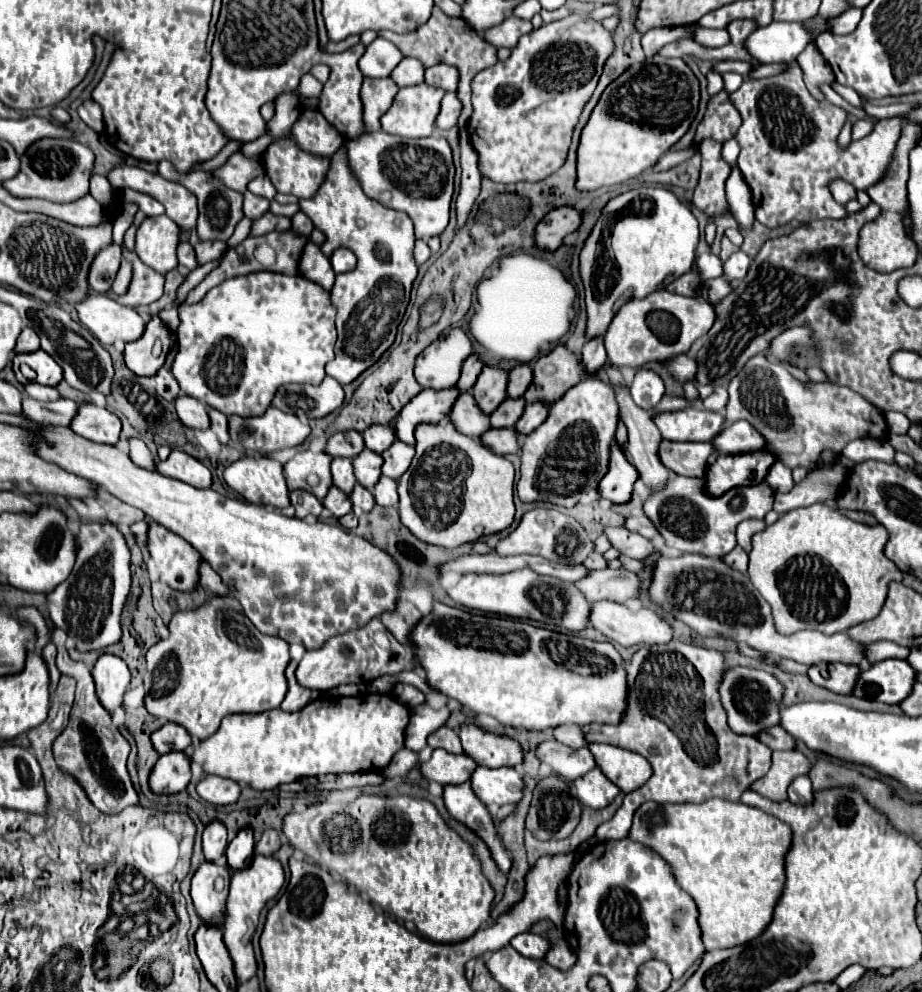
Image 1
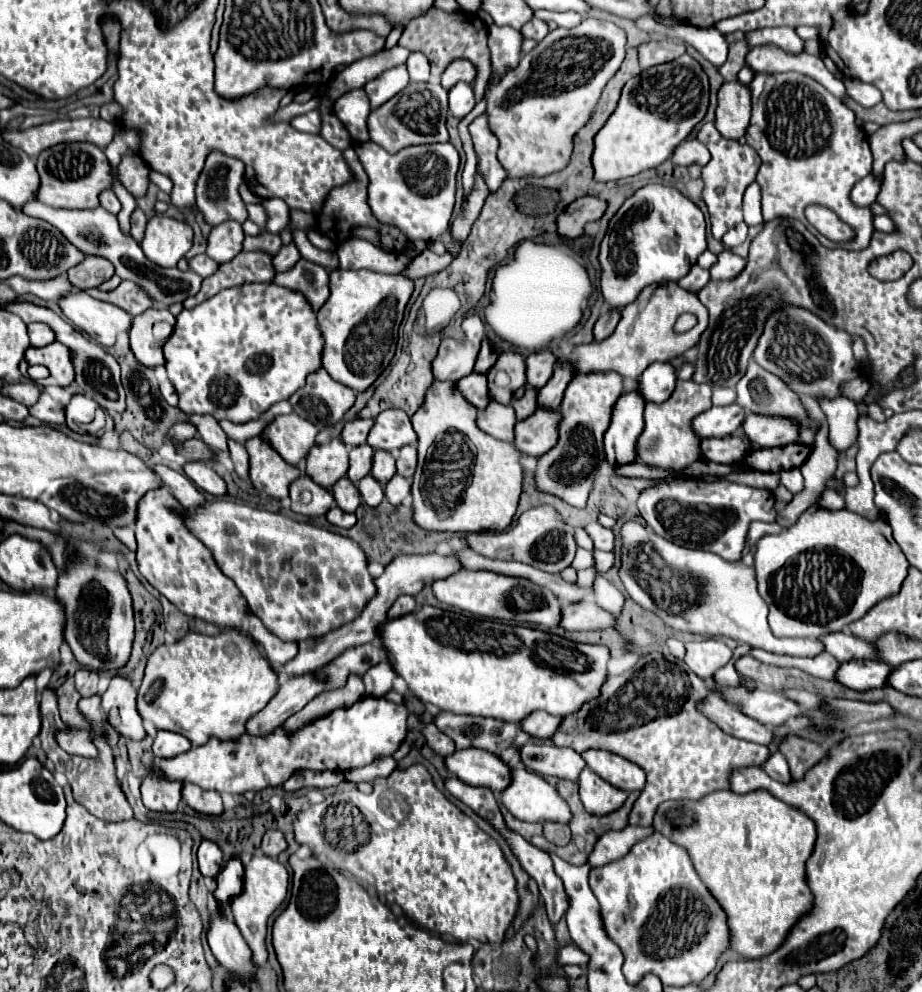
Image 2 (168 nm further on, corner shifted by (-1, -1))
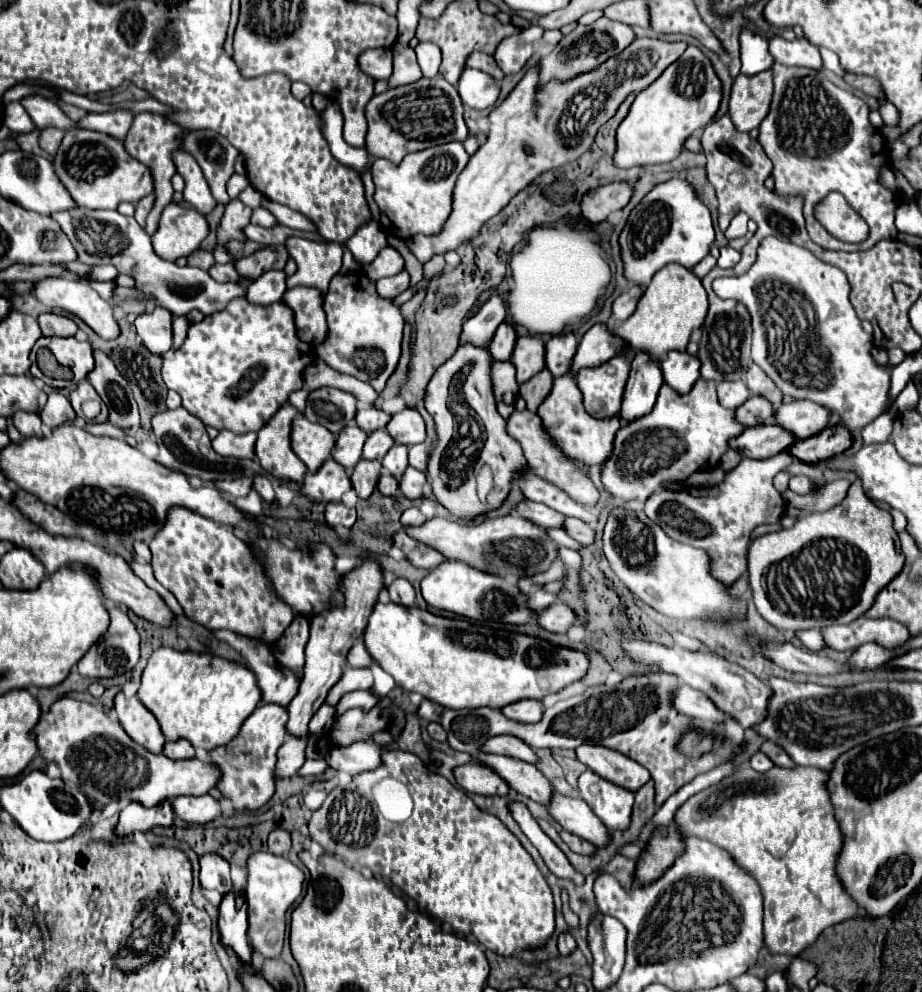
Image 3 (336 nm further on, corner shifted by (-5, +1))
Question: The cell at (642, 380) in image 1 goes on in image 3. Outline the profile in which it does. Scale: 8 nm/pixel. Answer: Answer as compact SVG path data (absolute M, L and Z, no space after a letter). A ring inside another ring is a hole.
M667 352L667 356L661 360L665 382L683 394L693 388L695 380L699 378L699 368L701 362L697 356L691 356L687 352Z

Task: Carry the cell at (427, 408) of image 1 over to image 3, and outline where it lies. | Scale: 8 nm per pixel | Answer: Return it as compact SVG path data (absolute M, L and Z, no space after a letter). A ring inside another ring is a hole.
M509 360L495 362L491 368L491 378L493 378L497 410L505 420L509 420L511 412L515 410L515 400L517 400L517 392L519 392L519 384L515 380L515 366Z

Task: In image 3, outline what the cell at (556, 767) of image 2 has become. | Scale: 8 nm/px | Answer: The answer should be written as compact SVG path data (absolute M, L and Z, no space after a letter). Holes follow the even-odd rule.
M493 736L491 740L487 740L487 744L483 744L481 752L485 754L503 754L503 756L511 756L511 758L519 758L525 760L529 764L537 762L537 756L533 752L531 746L527 746L523 740L515 738L515 736Z

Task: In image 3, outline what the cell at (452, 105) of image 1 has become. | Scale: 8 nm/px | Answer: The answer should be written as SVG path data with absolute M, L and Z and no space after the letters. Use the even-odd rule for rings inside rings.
M467 68L457 84L459 96L465 106L471 108L489 108L497 102L501 86L493 76L487 76L487 72L479 72L475 68Z

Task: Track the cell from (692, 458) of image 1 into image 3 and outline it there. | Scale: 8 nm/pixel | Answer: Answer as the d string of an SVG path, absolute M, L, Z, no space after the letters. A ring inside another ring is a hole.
M759 424L747 428L741 436L731 440L731 448L737 448L747 458L765 460L771 458L795 444L797 438L793 432L787 432L779 424Z

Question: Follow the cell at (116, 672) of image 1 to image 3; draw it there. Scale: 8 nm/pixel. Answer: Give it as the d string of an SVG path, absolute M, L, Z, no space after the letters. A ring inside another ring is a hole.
M119 692L115 696L115 710L117 710L123 730L137 744L143 744L143 748L147 748L149 752L155 752L155 754L163 752L165 736L155 720L155 716L141 704L141 700L137 696L125 698L125 694Z

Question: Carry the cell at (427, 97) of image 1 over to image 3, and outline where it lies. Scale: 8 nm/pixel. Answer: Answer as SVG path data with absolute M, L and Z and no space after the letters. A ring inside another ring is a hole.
M441 76L421 78L413 84L397 86L373 96L365 108L365 116L369 122L365 144L367 152L371 154L371 158L387 158L393 164L399 164L409 152L425 150L453 140L463 142L469 136L459 92Z

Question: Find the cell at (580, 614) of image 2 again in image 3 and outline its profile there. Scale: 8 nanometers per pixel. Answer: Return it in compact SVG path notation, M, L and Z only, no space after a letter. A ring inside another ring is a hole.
M551 604L541 610L537 624L549 632L567 632L573 626L575 612L565 604Z

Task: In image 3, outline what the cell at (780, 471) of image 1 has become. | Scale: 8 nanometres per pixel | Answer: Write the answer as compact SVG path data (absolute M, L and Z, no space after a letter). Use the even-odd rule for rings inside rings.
M791 476L789 490L797 492L797 494L807 494L813 490L813 480L809 476Z

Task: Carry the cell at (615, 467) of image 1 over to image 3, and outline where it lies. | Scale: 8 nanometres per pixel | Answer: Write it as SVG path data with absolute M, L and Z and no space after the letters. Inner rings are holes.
M637 350L631 360L631 374L621 404L621 418L629 422L651 412L661 384L663 372L659 372L659 362L651 358L649 352Z

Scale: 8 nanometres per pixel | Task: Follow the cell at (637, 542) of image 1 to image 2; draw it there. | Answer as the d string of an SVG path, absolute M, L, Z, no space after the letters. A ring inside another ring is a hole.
M591 522L591 524L585 526L585 530L593 538L597 550L607 550L607 552L615 550L617 536L615 536L615 532L611 528L603 528L599 522Z

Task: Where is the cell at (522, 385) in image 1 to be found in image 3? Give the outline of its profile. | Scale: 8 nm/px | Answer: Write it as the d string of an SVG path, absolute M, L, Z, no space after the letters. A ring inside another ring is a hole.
M573 332L557 334L545 344L545 348L547 348L545 364L547 364L547 368L551 370L551 374L555 378L569 372L571 360L577 352L577 346L579 346L579 338Z

